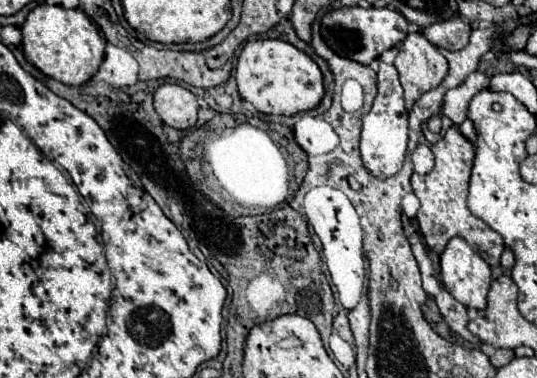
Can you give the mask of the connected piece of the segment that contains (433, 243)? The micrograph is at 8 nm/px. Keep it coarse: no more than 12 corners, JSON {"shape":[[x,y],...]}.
{"shape":[[455,126],[411,176],[417,222],[441,254],[459,236],[489,266],[503,238],[467,208],[475,146]]}

